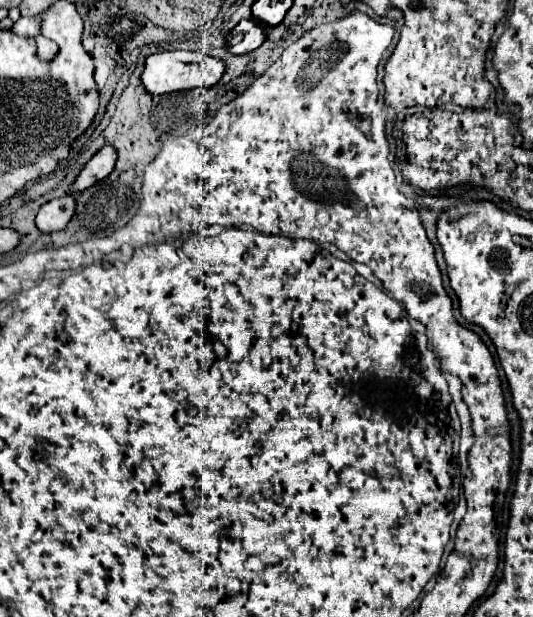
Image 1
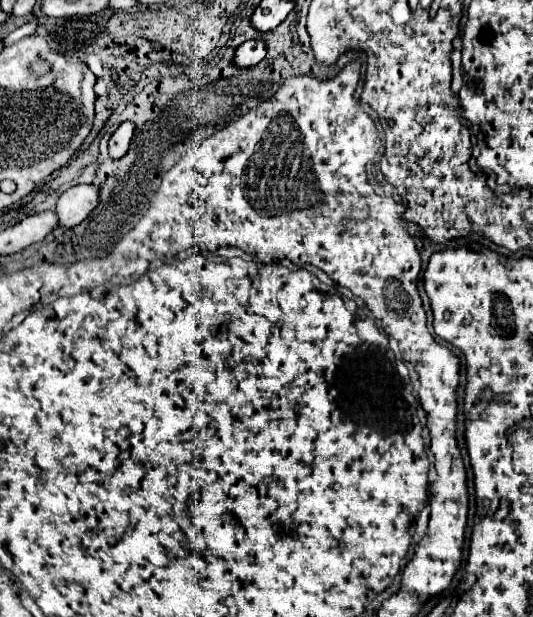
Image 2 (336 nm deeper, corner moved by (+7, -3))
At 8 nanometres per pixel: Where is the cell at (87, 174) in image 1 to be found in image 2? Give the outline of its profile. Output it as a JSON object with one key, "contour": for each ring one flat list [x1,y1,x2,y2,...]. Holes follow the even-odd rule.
{"contour":[[122,122,120,128,112,134,108,148,110,148,110,156,112,158,122,158,128,152,130,140,132,140,132,132,136,126,132,126,132,122]]}

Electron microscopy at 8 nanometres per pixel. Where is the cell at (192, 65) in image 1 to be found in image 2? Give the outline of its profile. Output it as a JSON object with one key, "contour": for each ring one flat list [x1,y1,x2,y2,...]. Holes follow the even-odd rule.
{"contour":[[248,40,240,48,236,48,234,62,240,68,250,68,250,66,256,66,258,62,262,62,264,56,266,56,266,42,264,40]]}

